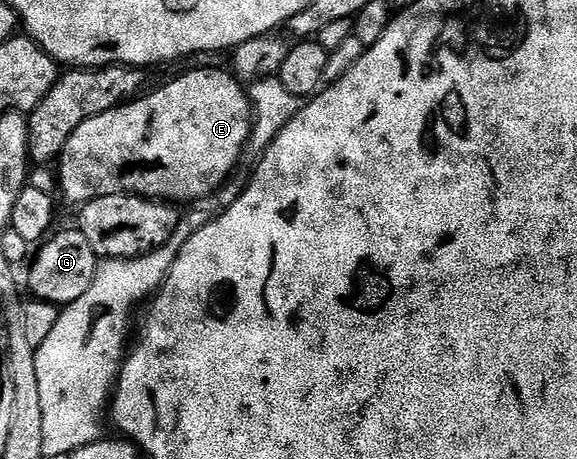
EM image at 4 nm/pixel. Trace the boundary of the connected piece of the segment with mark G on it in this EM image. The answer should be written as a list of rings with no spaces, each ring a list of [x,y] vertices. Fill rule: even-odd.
[[[79,227],[64,229],[61,233],[53,232],[37,249],[40,250],[37,253],[35,250],[30,261],[32,270],[28,273],[28,289],[32,292],[29,294],[35,300],[63,307],[82,299],[82,295],[90,291],[90,283],[94,283],[96,278],[98,258]]]

